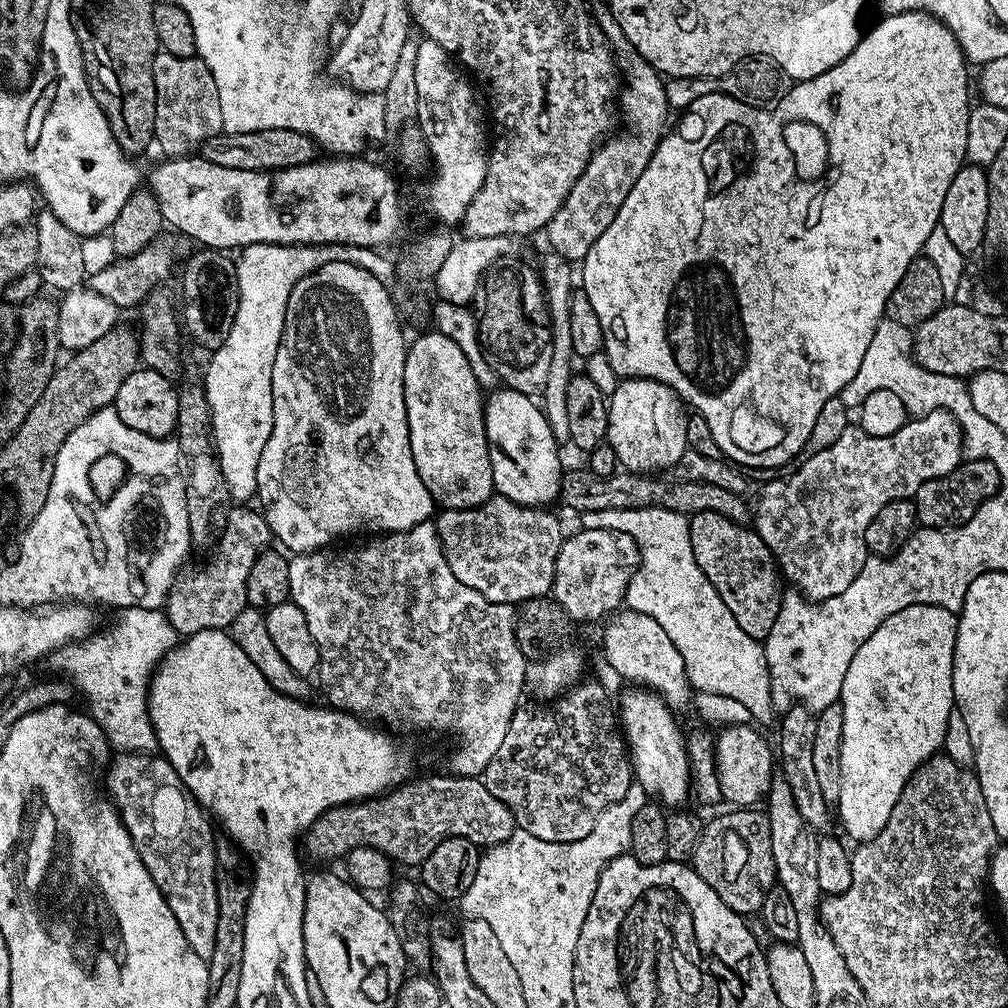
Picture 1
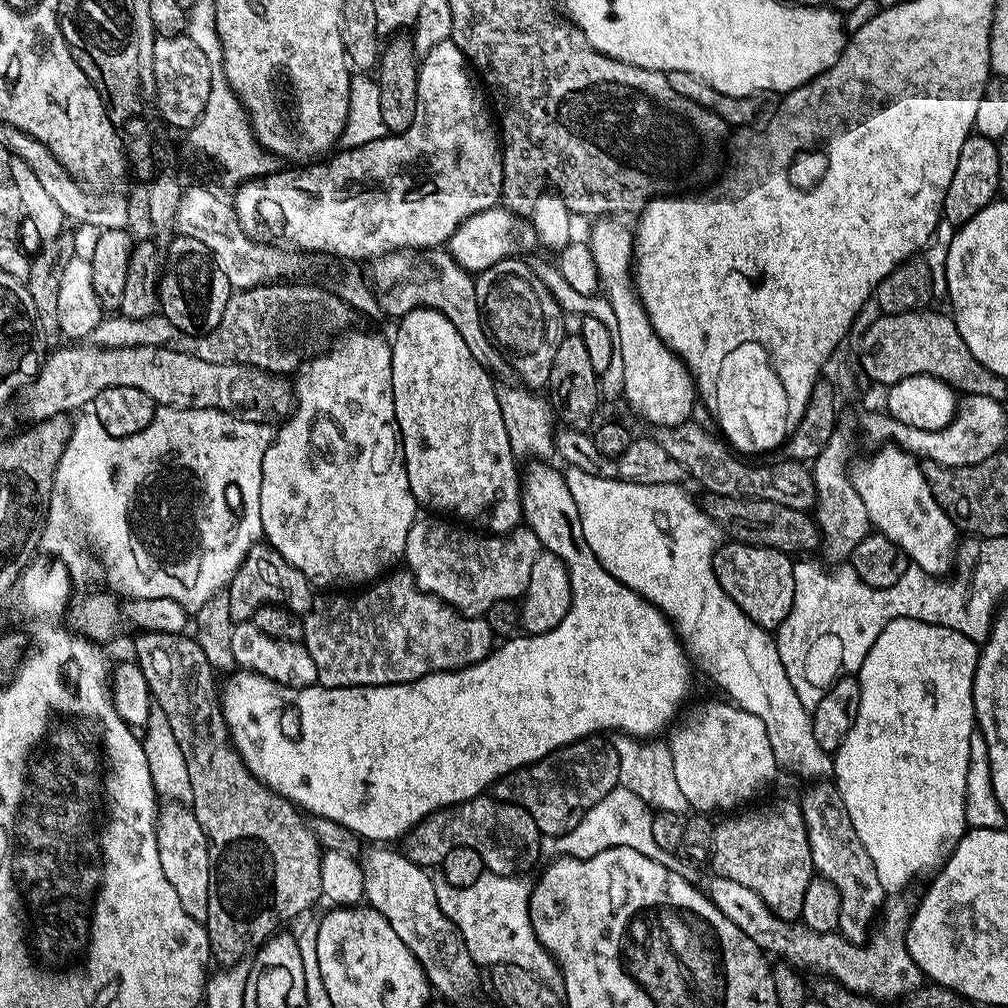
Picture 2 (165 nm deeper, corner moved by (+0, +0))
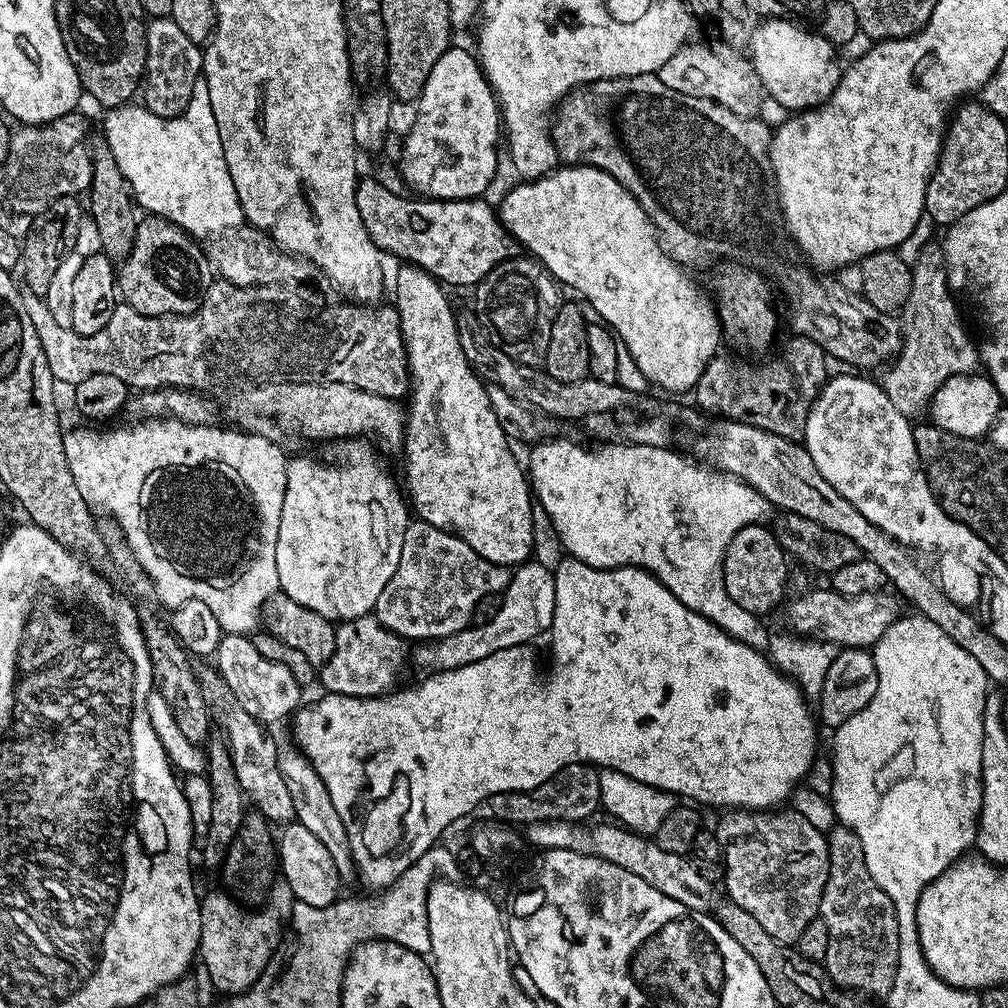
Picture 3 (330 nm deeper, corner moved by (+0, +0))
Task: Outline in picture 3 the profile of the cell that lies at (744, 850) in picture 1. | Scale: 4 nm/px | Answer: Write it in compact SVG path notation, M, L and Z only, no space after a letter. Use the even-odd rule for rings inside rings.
M728 810L714 825L714 831L720 843L727 899L751 914L770 938L792 946L811 920L820 915L823 888L830 874L830 853L824 832L820 833L802 813L784 811L788 810Z

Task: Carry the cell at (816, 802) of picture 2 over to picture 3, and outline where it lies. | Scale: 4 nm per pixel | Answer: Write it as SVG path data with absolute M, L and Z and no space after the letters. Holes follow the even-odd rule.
M835 825L835 829L829 831L828 837L828 852L830 853L830 874L827 875L826 886L823 888L822 902L820 903L820 915L826 922L826 927L829 931L829 945L826 949L825 958L822 961L824 971L828 973L828 978L836 987L844 989L846 992L859 994L861 997L869 998L868 996L887 997L888 992L894 986L894 978L896 977L896 967L898 966L898 918L894 911L893 900L870 875L870 870L866 869L866 858L862 849L861 839L858 838L853 831L850 831L844 825Z

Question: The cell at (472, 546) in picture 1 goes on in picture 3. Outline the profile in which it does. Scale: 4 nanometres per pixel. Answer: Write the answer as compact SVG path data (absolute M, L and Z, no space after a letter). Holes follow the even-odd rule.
M416 518L402 538L398 570L386 582L374 614L405 641L435 642L469 627L478 602L488 594L503 593L510 581L512 572L505 565L482 558L455 532Z

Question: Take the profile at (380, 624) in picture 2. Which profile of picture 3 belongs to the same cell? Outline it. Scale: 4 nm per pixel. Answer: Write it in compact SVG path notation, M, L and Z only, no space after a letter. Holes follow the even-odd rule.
M369 614L367 616L359 616L357 620L346 620L336 624L336 637L334 638L334 654L324 664L319 665L318 668L318 684L319 687L324 687L325 693L334 696L383 696L397 687L396 679L400 676L400 667L404 664L404 647L406 647L405 641L396 633L391 632L389 628L384 626L384 623L379 620L375 614Z

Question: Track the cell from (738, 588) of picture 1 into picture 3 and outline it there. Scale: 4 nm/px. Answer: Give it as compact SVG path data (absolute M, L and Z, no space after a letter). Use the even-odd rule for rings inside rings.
M748 524L728 544L724 555L724 585L726 594L742 606L742 610L750 610L750 614L764 618L780 603L783 605L784 591L788 588L789 557L783 546L776 541L776 533L764 524Z

